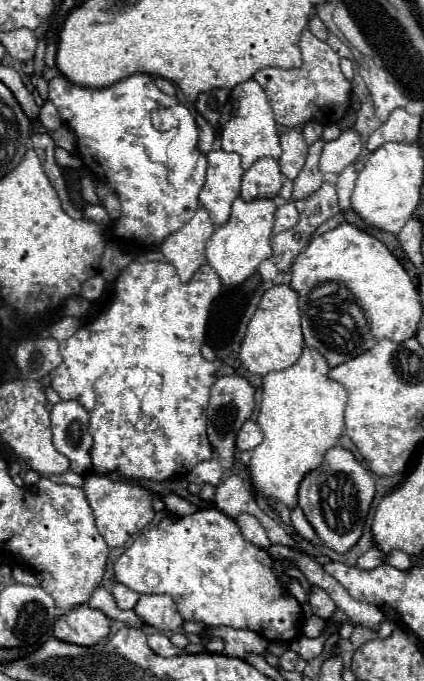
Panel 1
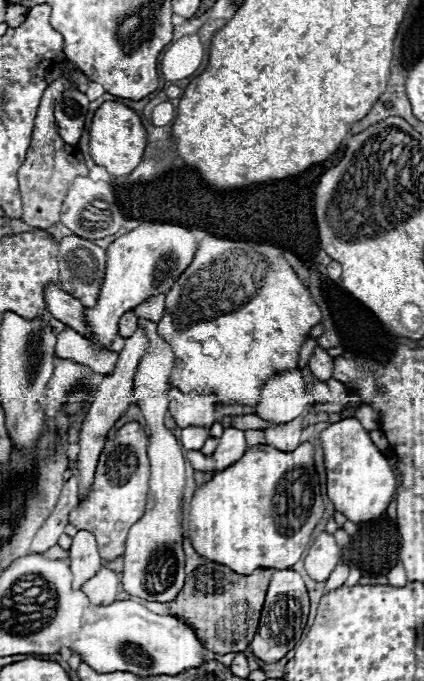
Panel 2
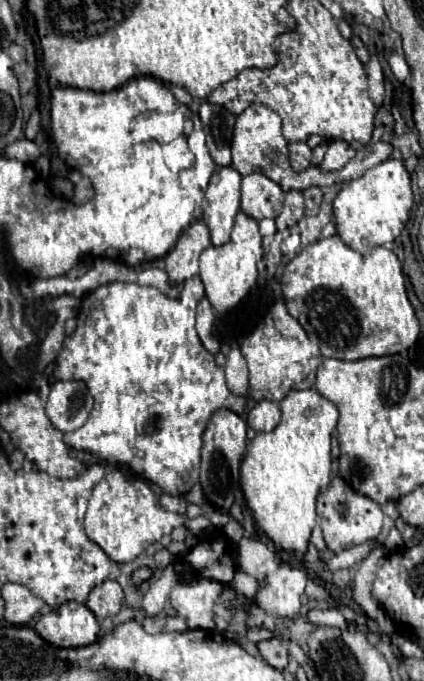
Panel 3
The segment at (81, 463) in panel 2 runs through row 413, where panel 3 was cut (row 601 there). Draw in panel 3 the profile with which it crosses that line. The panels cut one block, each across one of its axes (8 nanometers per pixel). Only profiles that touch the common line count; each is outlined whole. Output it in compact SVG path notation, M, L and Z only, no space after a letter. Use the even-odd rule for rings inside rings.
M106 580L100 586L96 586L90 596L86 606L98 616L98 618L108 618L116 616L124 604L124 590L116 580Z

